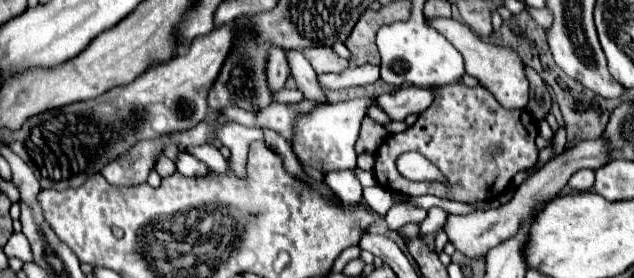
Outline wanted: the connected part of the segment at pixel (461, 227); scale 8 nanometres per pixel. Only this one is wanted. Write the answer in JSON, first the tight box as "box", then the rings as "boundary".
{"box":[444,138,612,258],"boundary":[[[604,138],[584,140],[584,142],[576,144],[574,148],[566,150],[564,154],[556,156],[554,160],[550,160],[536,174],[532,174],[522,186],[518,186],[518,192],[514,194],[514,198],[510,202],[506,202],[498,208],[478,210],[474,214],[466,214],[466,216],[452,216],[450,214],[446,220],[446,226],[444,226],[448,240],[456,246],[456,250],[460,250],[468,258],[484,258],[490,248],[510,240],[510,236],[516,236],[518,228],[526,220],[530,220],[530,216],[534,216],[538,206],[542,206],[542,200],[550,200],[554,196],[558,196],[558,192],[568,184],[570,176],[576,170],[582,170],[582,168],[596,170],[596,168],[606,166],[610,160],[612,160],[612,148],[610,148],[608,140],[604,140]]]}

